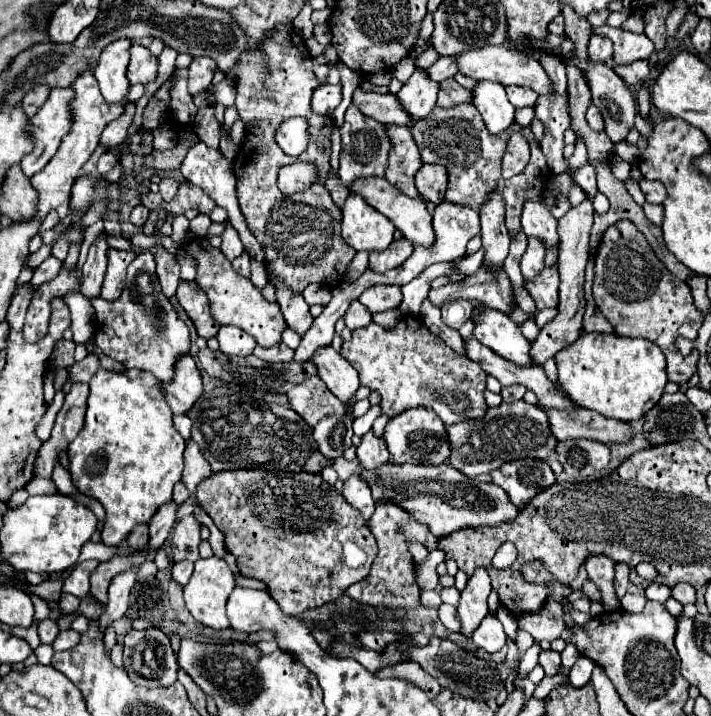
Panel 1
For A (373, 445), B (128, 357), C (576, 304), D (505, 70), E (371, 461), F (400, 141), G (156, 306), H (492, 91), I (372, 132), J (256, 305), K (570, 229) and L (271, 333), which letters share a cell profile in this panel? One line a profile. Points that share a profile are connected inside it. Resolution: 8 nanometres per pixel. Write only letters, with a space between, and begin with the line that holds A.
A E
B G
C K
D
F
H
I
J L

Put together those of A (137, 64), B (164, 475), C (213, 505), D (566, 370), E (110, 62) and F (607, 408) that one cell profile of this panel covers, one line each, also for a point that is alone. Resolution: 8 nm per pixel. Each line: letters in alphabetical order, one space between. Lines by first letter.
A
B
C
D F
E

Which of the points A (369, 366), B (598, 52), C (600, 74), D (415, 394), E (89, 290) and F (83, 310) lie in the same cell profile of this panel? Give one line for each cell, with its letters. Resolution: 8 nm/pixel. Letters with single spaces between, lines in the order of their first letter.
A D
B
C
E
F

